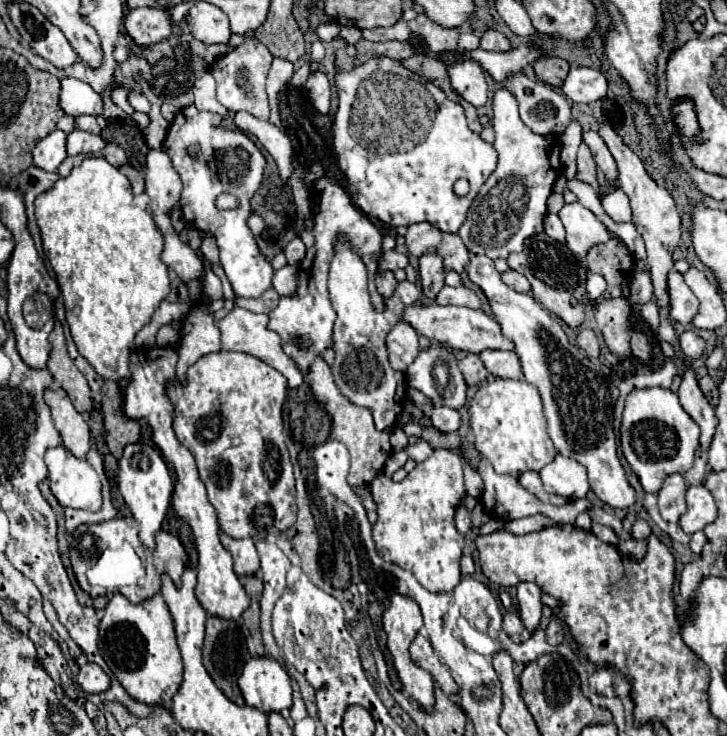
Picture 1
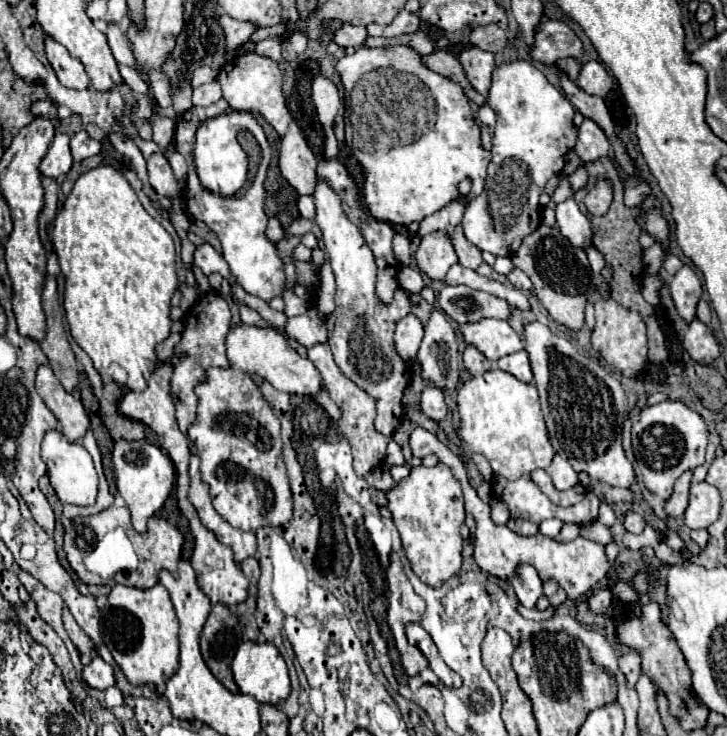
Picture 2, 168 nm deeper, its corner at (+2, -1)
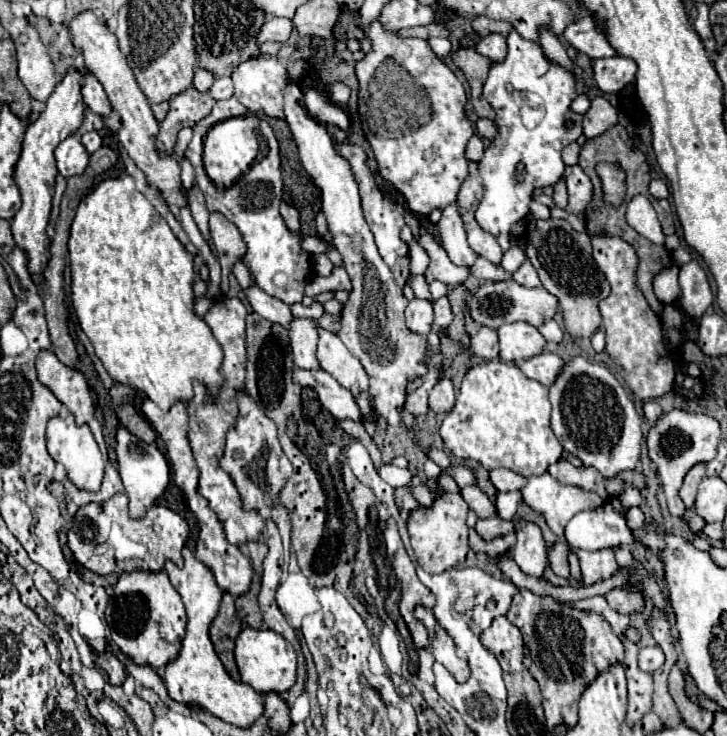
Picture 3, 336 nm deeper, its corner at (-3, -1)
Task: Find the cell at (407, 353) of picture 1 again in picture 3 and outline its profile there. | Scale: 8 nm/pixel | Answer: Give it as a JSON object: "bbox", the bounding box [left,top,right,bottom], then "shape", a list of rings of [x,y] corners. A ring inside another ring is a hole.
{"bbox":[406,299,432,335],"shape":[[[412,299],[406,307],[406,327],[412,333],[428,335],[432,329],[432,303],[426,299]]]}

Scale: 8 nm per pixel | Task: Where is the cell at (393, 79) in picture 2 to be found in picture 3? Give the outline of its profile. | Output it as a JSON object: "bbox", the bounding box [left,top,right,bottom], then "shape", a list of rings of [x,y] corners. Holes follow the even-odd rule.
{"bbox":[354,21,474,217],"shape":[[[374,21],[368,27],[366,37],[370,39],[372,49],[354,65],[360,83],[358,113],[360,119],[364,119],[364,137],[374,151],[382,179],[402,195],[406,207],[414,215],[428,217],[434,209],[442,211],[450,201],[456,201],[458,189],[468,177],[470,161],[466,157],[466,145],[474,135],[474,125],[466,117],[466,91],[446,63],[434,55],[428,41],[402,39],[396,33],[386,31],[380,21]]]}

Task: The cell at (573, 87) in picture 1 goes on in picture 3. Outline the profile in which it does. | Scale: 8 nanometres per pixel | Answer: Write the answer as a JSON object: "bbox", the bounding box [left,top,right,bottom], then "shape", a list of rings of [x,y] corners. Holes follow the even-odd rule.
{"bbox":[594,57,636,93],"shape":[[[610,57],[594,61],[594,83],[602,93],[618,93],[634,81],[636,63],[626,57]]]}

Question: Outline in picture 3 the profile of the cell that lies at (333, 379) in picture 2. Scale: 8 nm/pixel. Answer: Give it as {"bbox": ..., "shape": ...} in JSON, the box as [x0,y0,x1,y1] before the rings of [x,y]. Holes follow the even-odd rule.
{"bbox":[318,329,370,399],"shape":[[[318,329],[320,341],[318,341],[318,363],[324,371],[328,371],[336,381],[354,393],[358,399],[360,393],[368,393],[370,389],[370,379],[368,373],[362,369],[360,361],[346,349],[346,345],[340,341],[336,333]]]}

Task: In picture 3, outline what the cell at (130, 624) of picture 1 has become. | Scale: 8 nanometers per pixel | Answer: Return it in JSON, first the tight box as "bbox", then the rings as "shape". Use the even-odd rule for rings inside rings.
{"bbox":[106,571,186,669],"shape":[[[166,571],[122,573],[114,587],[114,595],[106,607],[106,621],[112,631],[112,641],[136,665],[148,665],[152,669],[166,667],[178,657],[182,649],[186,611]]]}

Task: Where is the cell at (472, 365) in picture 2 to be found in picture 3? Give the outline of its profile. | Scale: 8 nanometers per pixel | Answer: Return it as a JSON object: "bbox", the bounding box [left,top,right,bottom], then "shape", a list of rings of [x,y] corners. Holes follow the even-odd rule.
{"bbox":[470,327,498,361],"shape":[[[480,327],[480,331],[470,339],[470,355],[480,357],[482,361],[498,359],[498,337],[496,337],[496,329]]]}

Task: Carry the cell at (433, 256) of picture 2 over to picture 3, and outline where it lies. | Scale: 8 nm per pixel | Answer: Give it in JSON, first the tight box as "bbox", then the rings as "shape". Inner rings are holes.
{"bbox":[438,203,478,267],"shape":[[[456,203],[448,205],[442,211],[442,217],[438,221],[438,235],[440,235],[440,245],[446,249],[454,265],[464,265],[464,267],[474,265],[478,255],[466,243],[466,233],[464,233]]]}

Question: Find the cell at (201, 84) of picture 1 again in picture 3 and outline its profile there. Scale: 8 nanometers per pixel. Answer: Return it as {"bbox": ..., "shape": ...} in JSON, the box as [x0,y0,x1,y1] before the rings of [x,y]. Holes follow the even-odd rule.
{"bbox":[208,77,234,99],"shape":[[[220,77],[214,81],[212,89],[208,91],[210,97],[214,99],[228,99],[232,93],[234,93],[234,85],[232,85],[232,79],[230,77]]]}

